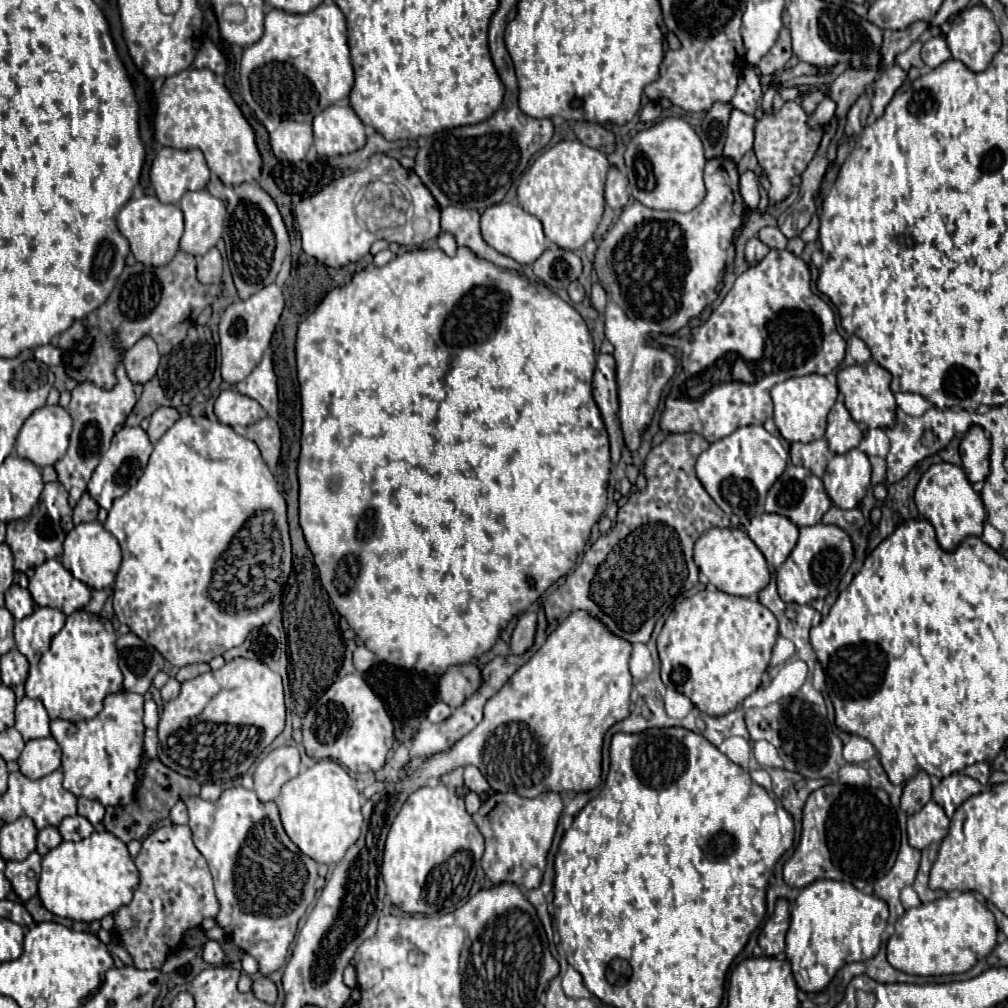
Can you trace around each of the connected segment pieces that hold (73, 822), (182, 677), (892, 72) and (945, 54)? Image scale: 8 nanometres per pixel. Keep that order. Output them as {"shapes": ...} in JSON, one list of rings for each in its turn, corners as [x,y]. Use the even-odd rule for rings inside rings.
{"shapes":[[[[80,815],[66,817],[58,825],[58,829],[60,829],[60,835],[62,835],[64,841],[82,841],[82,839],[86,839],[94,831],[92,823],[88,819],[84,819],[84,817],[80,817]]],[[[196,663],[196,665],[186,665],[186,667],[182,667],[178,673],[176,673],[176,679],[182,683],[182,681],[188,681],[188,679],[194,679],[194,677],[198,677],[198,675],[202,675],[202,673],[206,673],[206,671],[210,671],[210,667],[208,667],[208,663]]],[[[892,65],[890,69],[880,69],[880,75],[872,85],[872,113],[876,117],[884,113],[886,105],[890,103],[896,89],[904,83],[904,79],[906,73],[898,65]]],[[[930,37],[924,41],[922,45],[922,61],[928,65],[928,67],[938,67],[940,63],[948,61],[952,57],[946,41],[942,37]]]]}

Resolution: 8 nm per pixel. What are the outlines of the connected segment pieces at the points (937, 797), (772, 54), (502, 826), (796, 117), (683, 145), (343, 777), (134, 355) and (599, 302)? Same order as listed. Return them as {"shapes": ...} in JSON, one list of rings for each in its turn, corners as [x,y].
{"shapes":[[[[953,773],[934,786],[932,798],[951,818],[964,799],[968,799],[970,795],[980,793],[980,791],[984,791],[982,783],[978,783],[976,779],[972,779],[964,773]]],[[[782,29],[776,45],[760,59],[758,69],[762,75],[774,75],[776,71],[784,69],[786,61],[792,57],[792,47],[790,47],[790,35],[786,29]]],[[[546,791],[534,799],[526,799],[514,793],[494,793],[472,815],[480,829],[486,849],[482,855],[482,869],[492,883],[508,881],[518,887],[534,889],[542,881],[546,867],[546,853],[552,845],[552,837],[564,809],[562,793]]],[[[786,101],[778,113],[768,113],[756,123],[754,151],[756,151],[760,167],[766,171],[768,181],[772,185],[768,191],[770,203],[778,203],[790,195],[790,191],[792,191],[790,179],[794,175],[800,175],[806,169],[806,165],[810,163],[810,159],[814,157],[814,153],[820,145],[822,129],[812,131],[806,125],[806,119],[808,119],[808,115],[796,101]]],[[[666,117],[648,129],[638,131],[626,147],[626,177],[632,197],[652,209],[692,211],[706,195],[704,187],[704,147],[694,127],[680,117]]],[[[318,761],[314,767],[290,779],[282,787],[276,803],[288,837],[300,847],[304,855],[312,857],[316,863],[338,863],[346,855],[348,847],[354,845],[360,837],[360,793],[356,789],[356,781],[336,761]]],[[[142,337],[132,349],[128,349],[124,357],[124,367],[132,383],[148,383],[156,375],[158,361],[160,353],[154,339]]],[[[596,283],[594,287],[592,287],[592,303],[594,303],[594,307],[598,309],[598,311],[604,311],[604,307],[606,307],[606,293],[604,293],[604,289]]]]}

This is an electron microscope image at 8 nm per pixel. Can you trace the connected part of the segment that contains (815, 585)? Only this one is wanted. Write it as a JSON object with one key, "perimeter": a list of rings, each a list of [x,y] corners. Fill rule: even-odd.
{"perimeter":[[[816,523],[812,527],[800,527],[800,537],[788,559],[782,563],[776,575],[778,593],[786,603],[812,603],[834,591],[854,559],[852,541],[846,531],[834,525]]]}

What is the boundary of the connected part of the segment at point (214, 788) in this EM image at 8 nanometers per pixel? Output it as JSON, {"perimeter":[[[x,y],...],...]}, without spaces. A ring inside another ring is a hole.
{"perimeter":[[[204,783],[202,791],[200,791],[200,797],[206,799],[206,801],[214,801],[214,799],[220,797],[220,793],[222,793],[220,785],[216,785],[216,783]]]}

